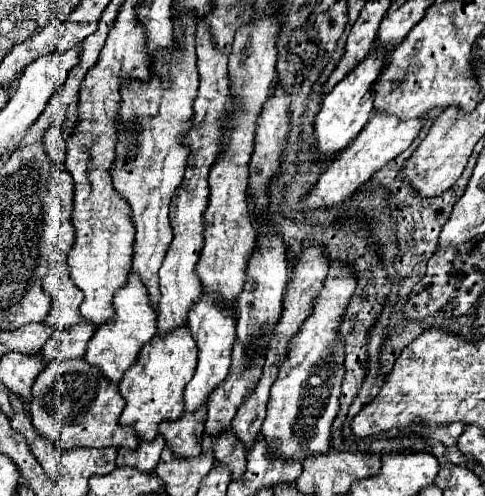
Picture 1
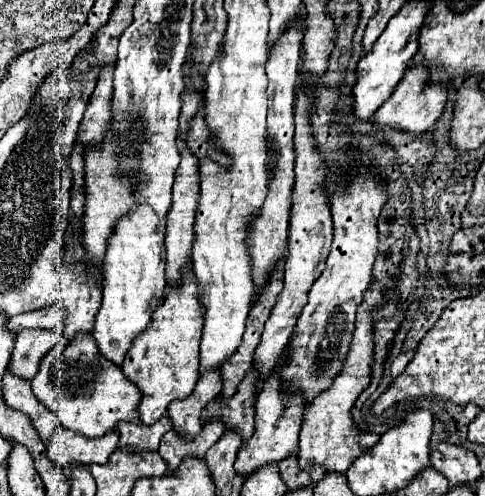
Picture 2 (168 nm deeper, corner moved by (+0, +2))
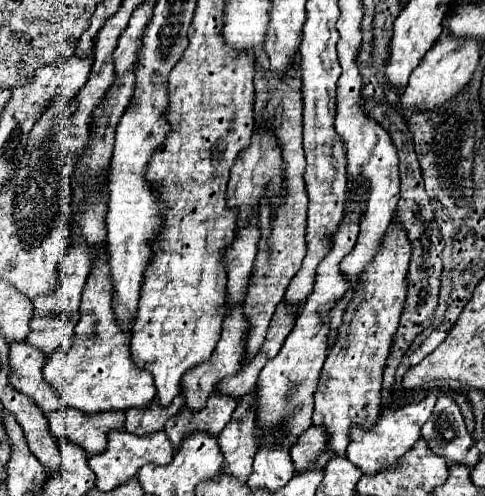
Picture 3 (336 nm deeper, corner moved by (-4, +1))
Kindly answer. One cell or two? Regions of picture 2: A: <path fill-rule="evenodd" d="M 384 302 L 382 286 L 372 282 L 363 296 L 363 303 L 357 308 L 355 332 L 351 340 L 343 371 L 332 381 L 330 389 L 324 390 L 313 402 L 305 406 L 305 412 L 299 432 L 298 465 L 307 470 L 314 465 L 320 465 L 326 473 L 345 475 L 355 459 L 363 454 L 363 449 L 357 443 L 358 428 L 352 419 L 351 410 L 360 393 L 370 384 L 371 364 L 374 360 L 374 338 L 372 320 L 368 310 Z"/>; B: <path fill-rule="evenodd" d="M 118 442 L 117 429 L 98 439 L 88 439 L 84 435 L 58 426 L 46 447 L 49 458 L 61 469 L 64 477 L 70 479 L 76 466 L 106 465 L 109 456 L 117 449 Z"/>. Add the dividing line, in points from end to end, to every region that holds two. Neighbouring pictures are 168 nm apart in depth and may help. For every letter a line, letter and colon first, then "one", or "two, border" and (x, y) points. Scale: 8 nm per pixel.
A: one
B: one

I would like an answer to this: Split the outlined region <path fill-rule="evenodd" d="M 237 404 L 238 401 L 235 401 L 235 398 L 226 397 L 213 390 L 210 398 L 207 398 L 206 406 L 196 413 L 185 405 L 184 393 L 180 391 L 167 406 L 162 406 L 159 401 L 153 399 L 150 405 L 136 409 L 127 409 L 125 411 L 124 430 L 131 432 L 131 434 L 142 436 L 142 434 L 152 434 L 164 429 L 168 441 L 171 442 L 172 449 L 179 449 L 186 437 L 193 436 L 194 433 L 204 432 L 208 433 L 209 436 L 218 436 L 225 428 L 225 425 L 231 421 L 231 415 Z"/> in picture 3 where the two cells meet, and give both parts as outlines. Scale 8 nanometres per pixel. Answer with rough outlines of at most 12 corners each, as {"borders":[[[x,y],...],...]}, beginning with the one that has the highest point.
{"borders":[[[213,390],[198,413],[181,407],[164,427],[172,449],[186,437],[218,436],[231,421],[235,398]],[[180,391],[167,406],[127,409],[124,430],[138,436],[164,429],[184,405]]]}

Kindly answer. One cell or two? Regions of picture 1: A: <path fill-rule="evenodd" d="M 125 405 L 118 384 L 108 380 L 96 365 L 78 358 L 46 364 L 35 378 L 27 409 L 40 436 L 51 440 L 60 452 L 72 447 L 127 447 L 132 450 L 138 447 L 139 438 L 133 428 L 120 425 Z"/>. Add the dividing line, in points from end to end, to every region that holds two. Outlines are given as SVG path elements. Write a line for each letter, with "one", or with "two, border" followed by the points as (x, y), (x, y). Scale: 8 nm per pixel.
A: one

